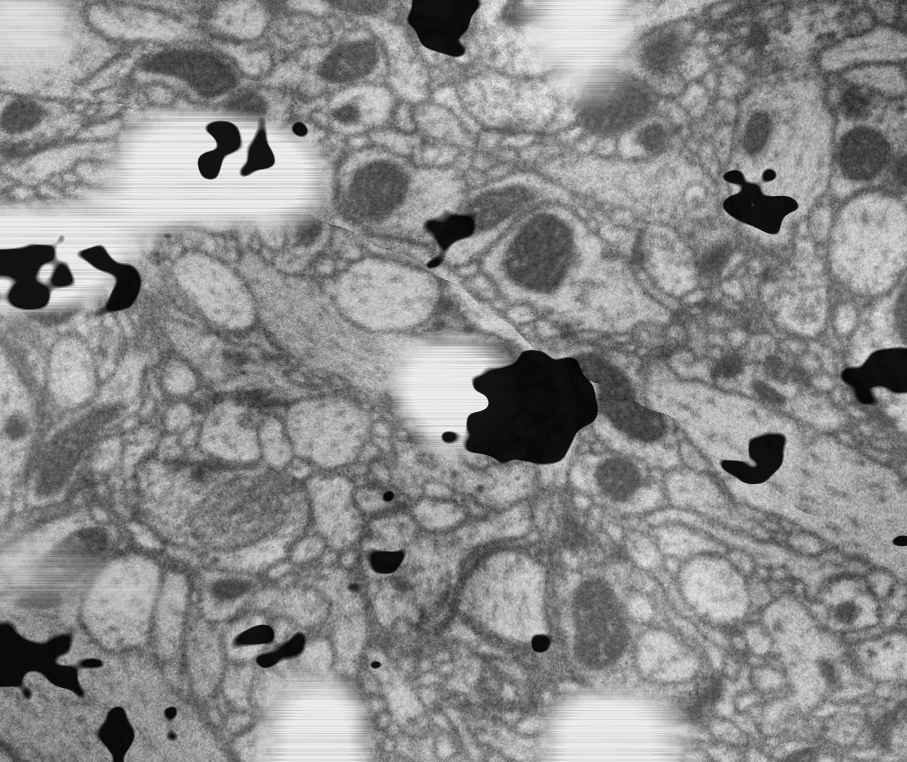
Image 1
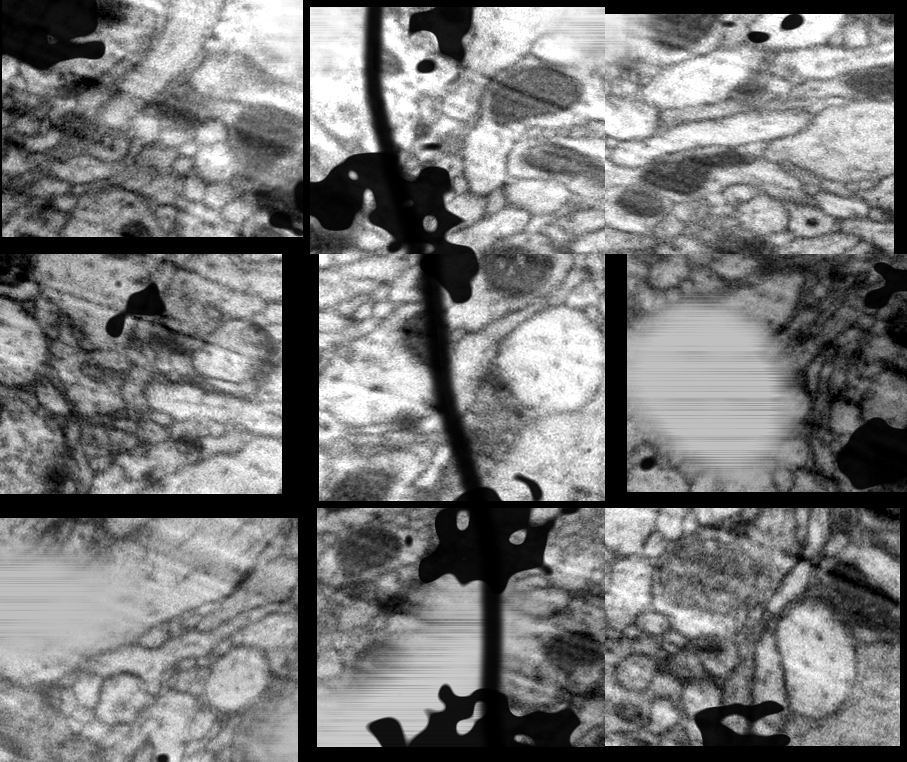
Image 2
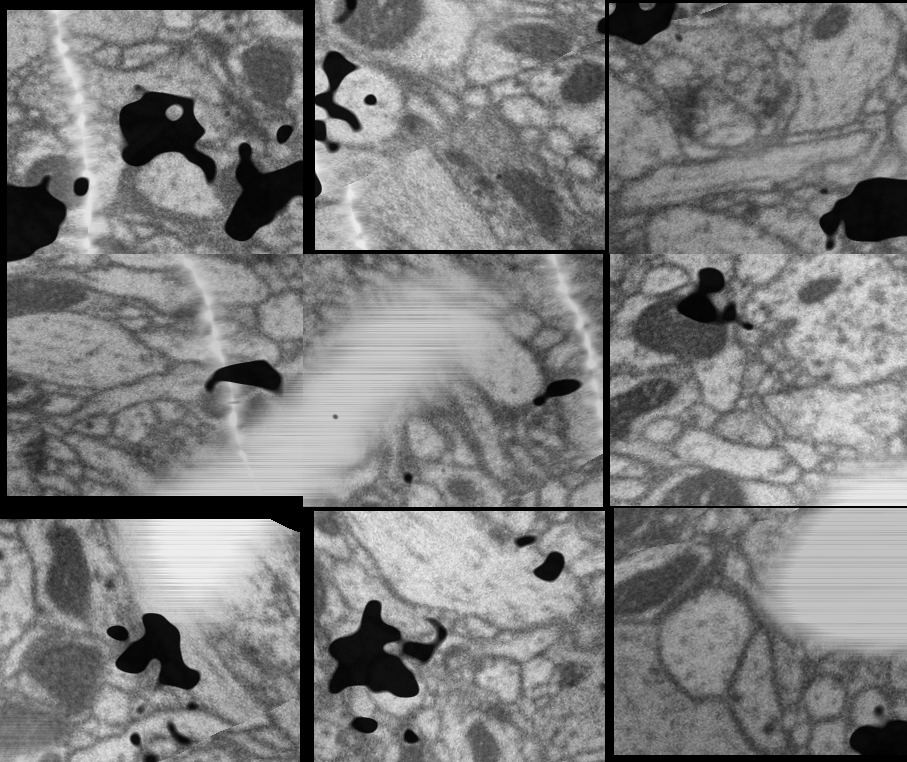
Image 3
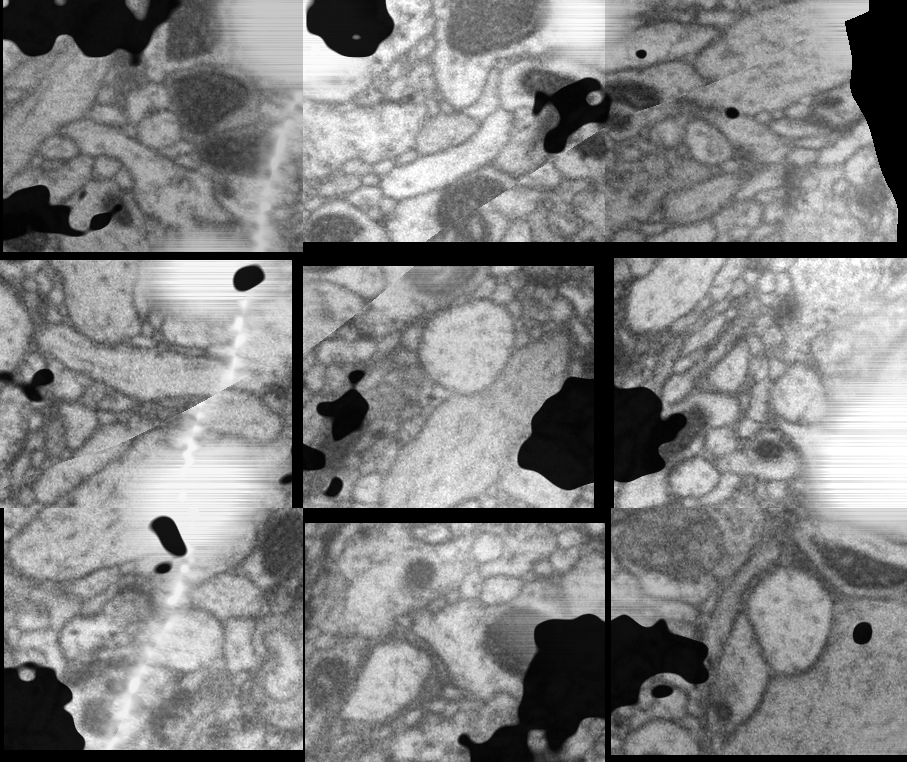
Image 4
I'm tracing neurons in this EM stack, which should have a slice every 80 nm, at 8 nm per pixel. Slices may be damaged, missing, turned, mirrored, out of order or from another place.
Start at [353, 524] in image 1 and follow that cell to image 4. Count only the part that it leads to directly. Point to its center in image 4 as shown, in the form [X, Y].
[589, 583]

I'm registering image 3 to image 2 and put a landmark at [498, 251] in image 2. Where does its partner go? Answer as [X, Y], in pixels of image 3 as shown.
[712, 477]

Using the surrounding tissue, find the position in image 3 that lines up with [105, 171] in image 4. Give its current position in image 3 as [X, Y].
[207, 747]

